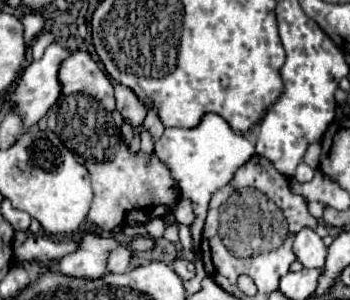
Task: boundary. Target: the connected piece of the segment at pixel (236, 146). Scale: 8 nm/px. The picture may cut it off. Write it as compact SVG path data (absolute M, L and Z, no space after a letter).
M217 114L203 116L201 124L197 128L165 128L165 134L155 142L155 154L159 160L167 164L171 170L171 176L179 182L181 196L189 198L195 210L195 224L191 226L193 234L193 250L199 252L201 242L201 230L207 214L207 204L215 190L223 188L233 172L243 166L251 156L255 156L255 146L243 138L241 134L235 134L231 126Z

